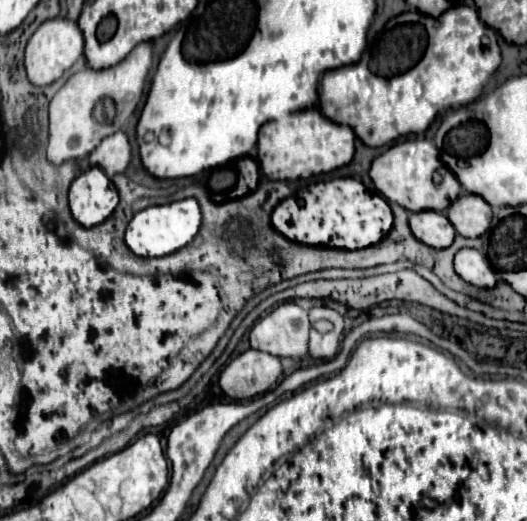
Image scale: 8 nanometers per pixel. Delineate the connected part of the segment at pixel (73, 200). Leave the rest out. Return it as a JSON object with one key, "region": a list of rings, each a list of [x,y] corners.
{"region":[[[89,168],[79,174],[69,188],[69,208],[81,226],[105,222],[119,202],[113,182],[101,168]]]}

